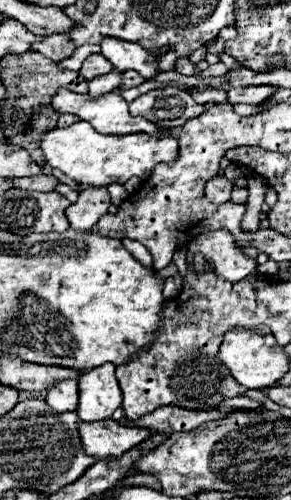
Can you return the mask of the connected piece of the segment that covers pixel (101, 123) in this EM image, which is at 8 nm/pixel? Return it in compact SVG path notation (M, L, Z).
M60 90L54 100L52 100L52 106L58 110L58 112L70 112L70 114L76 114L80 120L86 120L90 122L100 134L130 134L130 132L146 132L150 136L174 136L174 130L168 130L168 128L158 128L156 124L144 120L144 118L134 118L130 116L128 112L128 102L118 96L116 92L108 92L108 94L102 94L98 98L92 98L90 94L74 94L70 90Z

